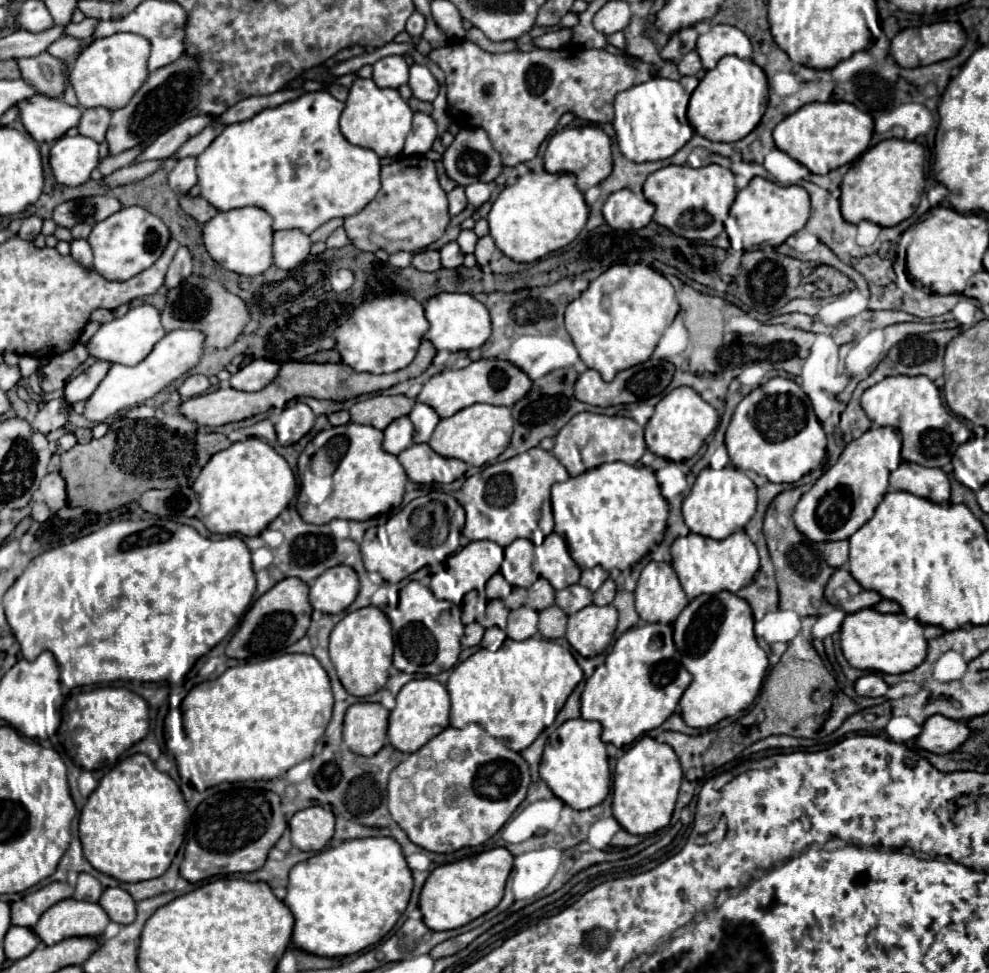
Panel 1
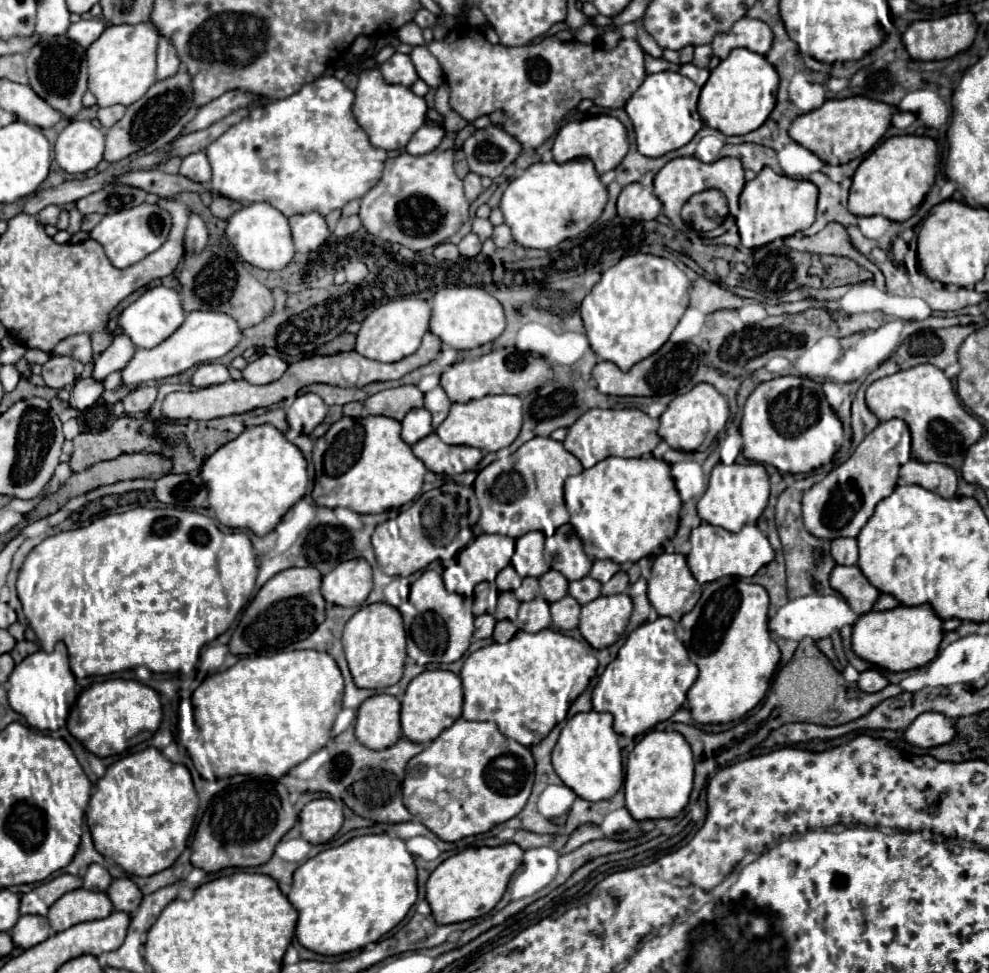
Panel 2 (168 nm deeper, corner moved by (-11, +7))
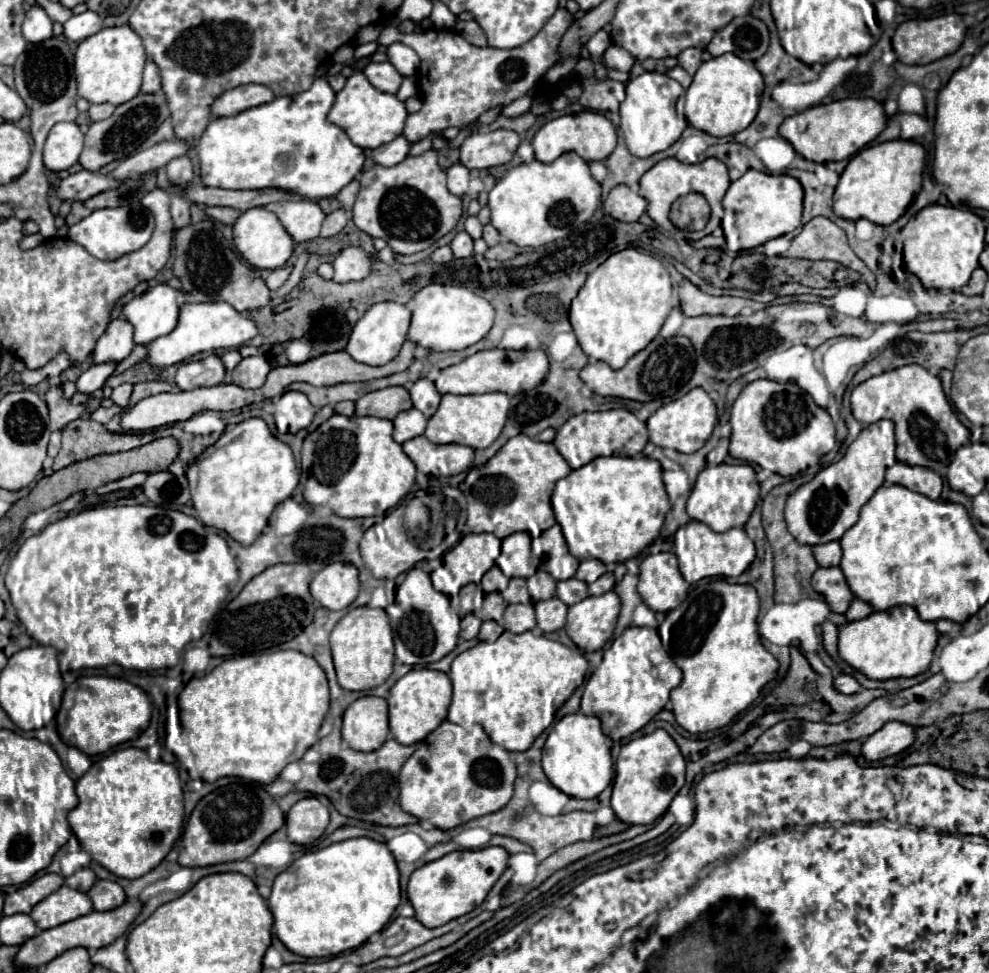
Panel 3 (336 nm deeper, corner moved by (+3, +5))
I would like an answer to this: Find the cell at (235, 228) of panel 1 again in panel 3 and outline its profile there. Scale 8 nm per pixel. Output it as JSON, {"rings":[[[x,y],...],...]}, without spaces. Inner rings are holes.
{"rings":[[[264,207],[248,209],[238,217],[238,221],[234,223],[234,245],[254,269],[278,269],[286,265],[296,247],[292,237],[288,237],[284,225],[280,225],[280,219]]]}

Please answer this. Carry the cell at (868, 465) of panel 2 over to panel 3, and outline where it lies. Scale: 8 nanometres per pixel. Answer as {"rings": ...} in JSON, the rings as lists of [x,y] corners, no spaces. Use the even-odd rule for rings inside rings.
{"rings":[[[888,419],[864,427],[846,455],[824,467],[812,481],[796,489],[786,501],[786,523],[792,537],[802,545],[820,545],[838,541],[856,521],[862,505],[884,483],[884,471],[896,463],[894,425]]]}

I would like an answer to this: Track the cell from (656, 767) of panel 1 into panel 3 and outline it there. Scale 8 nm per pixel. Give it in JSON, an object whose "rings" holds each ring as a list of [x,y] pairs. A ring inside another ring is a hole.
{"rings":[[[664,729],[628,741],[616,759],[612,791],[612,809],[616,817],[628,825],[652,825],[666,813],[670,801],[682,789],[684,777],[686,761],[674,739]]]}

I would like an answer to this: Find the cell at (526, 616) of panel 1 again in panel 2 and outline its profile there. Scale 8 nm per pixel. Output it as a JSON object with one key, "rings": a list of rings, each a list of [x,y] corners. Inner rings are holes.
{"rings":[[[538,597],[528,603],[522,603],[518,609],[518,619],[516,627],[528,633],[538,633],[546,627],[550,627],[550,605],[546,599]]]}

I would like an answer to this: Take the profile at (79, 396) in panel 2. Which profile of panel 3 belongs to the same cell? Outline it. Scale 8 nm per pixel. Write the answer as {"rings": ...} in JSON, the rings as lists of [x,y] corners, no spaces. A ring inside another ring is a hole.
{"rings":[[[108,361],[104,365],[92,365],[88,371],[84,371],[76,385],[78,385],[78,391],[84,391],[84,393],[94,393],[96,389],[102,389],[106,379],[116,371],[116,361]]]}

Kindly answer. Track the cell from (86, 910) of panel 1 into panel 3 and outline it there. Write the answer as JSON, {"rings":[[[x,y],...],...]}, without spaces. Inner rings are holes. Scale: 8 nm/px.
{"rings":[[[62,885],[56,893],[50,893],[44,901],[36,903],[30,917],[34,919],[38,929],[52,929],[66,921],[72,921],[76,917],[92,913],[92,901],[86,893],[70,889],[68,885]]]}

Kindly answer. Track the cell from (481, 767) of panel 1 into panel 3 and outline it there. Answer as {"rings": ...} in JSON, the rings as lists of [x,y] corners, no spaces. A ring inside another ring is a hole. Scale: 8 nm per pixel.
{"rings":[[[444,721],[402,765],[400,805],[420,821],[430,821],[438,829],[452,829],[502,809],[512,797],[514,779],[516,765],[510,761],[508,751],[492,743],[480,725],[460,727]]]}

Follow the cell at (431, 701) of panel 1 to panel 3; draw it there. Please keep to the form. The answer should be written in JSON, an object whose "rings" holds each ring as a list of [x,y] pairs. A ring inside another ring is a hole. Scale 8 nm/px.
{"rings":[[[412,669],[404,677],[400,677],[390,689],[388,704],[388,720],[390,733],[402,745],[420,743],[432,733],[444,719],[452,701],[452,683],[446,673],[432,669]]]}

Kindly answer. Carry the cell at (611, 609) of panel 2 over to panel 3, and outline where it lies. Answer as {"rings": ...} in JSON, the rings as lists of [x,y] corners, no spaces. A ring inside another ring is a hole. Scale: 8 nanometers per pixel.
{"rings":[[[614,591],[600,597],[586,597],[568,607],[568,637],[582,651],[598,651],[612,637],[620,613],[620,599]]]}

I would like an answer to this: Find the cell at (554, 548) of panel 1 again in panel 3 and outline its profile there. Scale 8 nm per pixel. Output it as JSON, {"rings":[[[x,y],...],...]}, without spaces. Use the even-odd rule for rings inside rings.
{"rings":[[[560,525],[546,529],[532,541],[532,563],[536,569],[544,569],[556,581],[574,577],[580,561],[570,555]]]}

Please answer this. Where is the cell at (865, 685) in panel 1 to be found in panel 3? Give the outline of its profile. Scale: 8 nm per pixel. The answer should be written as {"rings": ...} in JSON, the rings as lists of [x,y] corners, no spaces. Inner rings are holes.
{"rings":[[[838,675],[838,677],[834,677],[834,689],[838,689],[844,695],[852,695],[860,689],[860,685],[852,675]]]}

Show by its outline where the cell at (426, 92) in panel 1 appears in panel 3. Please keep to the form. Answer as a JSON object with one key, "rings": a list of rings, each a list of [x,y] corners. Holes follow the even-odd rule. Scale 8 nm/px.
{"rings":[[[392,43],[388,47],[388,61],[398,69],[400,75],[404,77],[412,77],[416,75],[418,67],[420,67],[420,57],[416,55],[414,49],[410,49],[404,43]]]}

